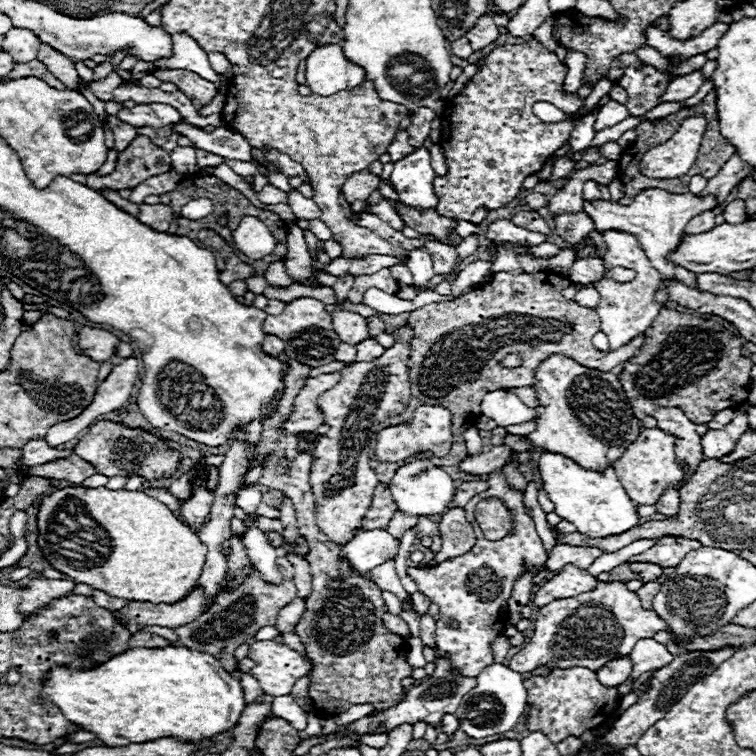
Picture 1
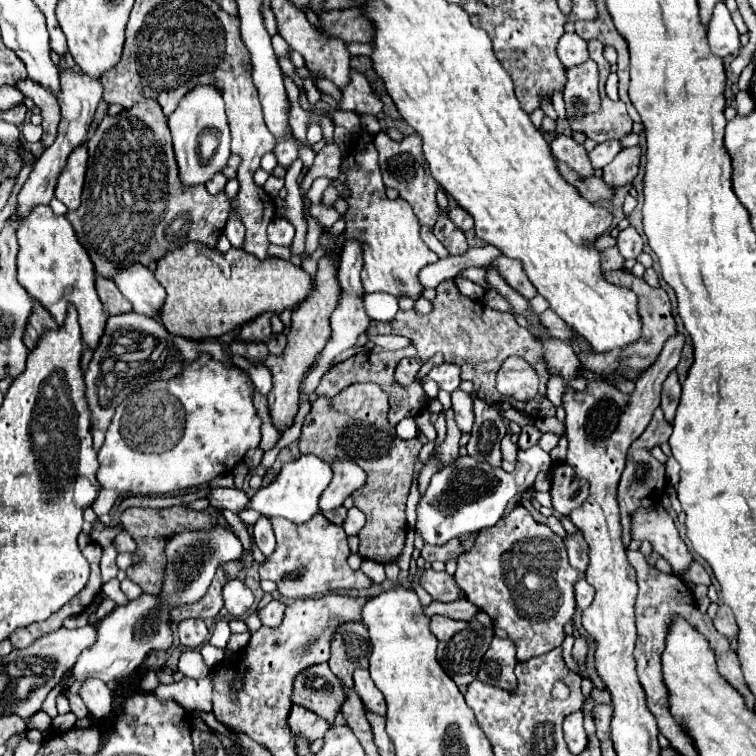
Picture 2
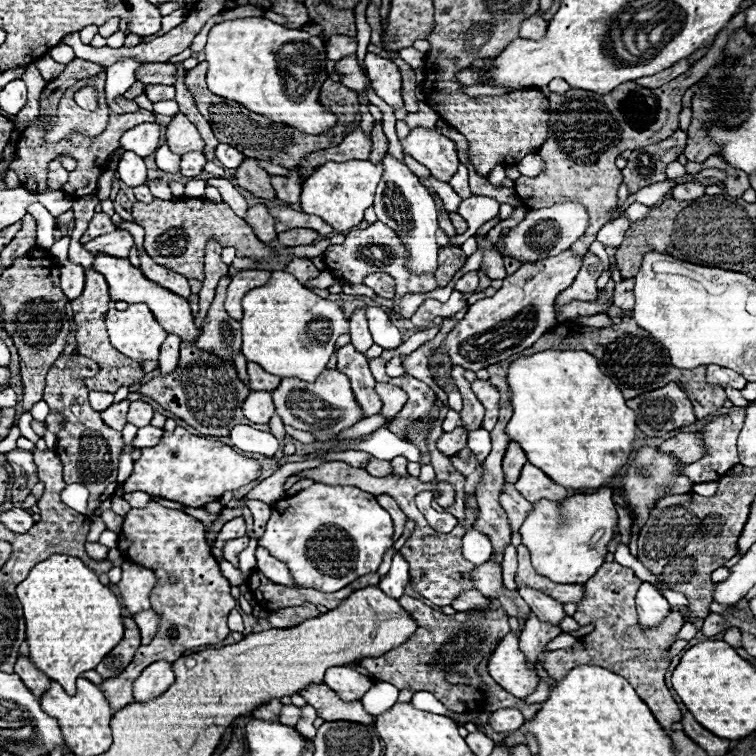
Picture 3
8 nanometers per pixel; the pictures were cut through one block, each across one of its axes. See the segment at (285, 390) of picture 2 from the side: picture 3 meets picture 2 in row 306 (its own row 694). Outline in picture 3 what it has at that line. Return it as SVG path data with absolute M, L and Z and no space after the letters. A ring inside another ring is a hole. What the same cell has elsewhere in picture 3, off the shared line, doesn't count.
M318 684L316 688L304 688L300 696L316 708L318 716L324 718L326 722L336 722L336 720L352 720L360 724L370 724L374 718L364 712L360 702L342 702L326 684Z

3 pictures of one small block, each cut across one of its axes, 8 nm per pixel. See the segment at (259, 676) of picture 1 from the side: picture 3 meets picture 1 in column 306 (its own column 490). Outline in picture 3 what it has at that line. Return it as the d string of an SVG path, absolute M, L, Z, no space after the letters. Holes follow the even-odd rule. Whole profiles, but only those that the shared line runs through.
M510 630L488 660L490 676L512 696L526 698L538 686L538 670L530 668L518 646L519 636Z

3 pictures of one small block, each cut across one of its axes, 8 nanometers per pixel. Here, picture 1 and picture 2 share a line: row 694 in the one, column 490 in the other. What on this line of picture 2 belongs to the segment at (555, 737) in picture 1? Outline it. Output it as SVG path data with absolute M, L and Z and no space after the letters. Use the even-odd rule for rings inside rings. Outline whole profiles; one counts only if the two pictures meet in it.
M518 504L510 514L500 518L494 526L478 532L472 550L458 558L458 570L454 574L458 586L466 592L466 598L484 610L494 624L494 634L510 638L516 644L516 656L520 662L540 656L562 644L566 638L564 624L574 616L574 584L584 578L568 564L566 544L546 524L538 524L532 514Z

